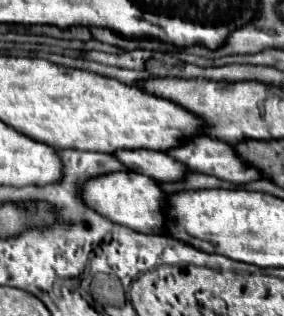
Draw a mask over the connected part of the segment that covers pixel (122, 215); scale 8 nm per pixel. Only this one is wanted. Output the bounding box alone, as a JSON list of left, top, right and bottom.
[77,172,165,234]

